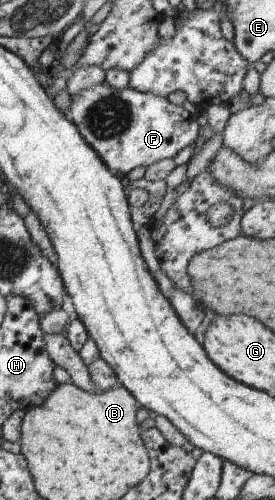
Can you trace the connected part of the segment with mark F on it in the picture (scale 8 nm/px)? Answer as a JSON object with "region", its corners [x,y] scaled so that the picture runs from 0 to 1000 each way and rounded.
{"region":[[[382,164],[284,184],[262,196],[251,234],[284,254],[298,276],[349,302],[371,324],[407,344],[444,344],[444,348],[465,348],[480,336],[502,332],[538,334],[604,316],[629,318],[655,300],[691,292],[691,286],[709,286],[727,256],[709,230],[695,230],[662,210],[622,208],[607,196],[560,192],[545,184],[516,188],[473,174],[422,180]]]}

